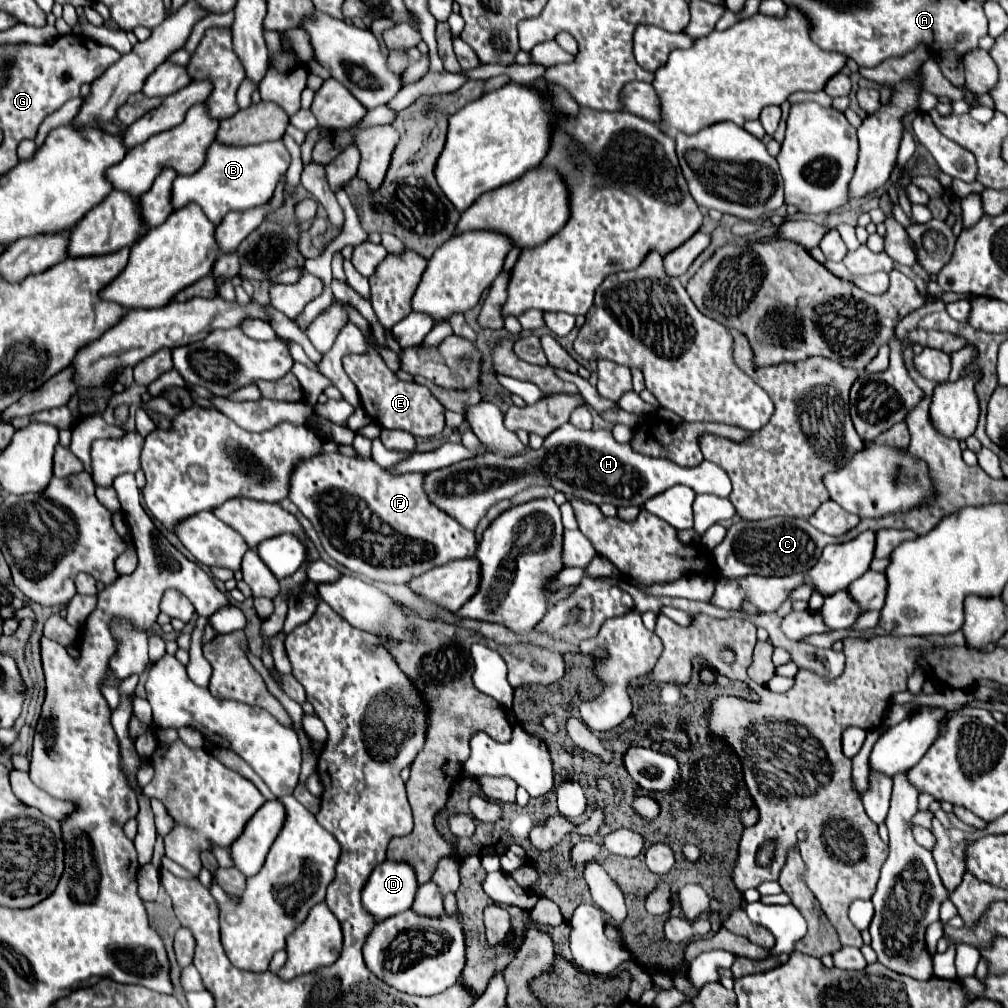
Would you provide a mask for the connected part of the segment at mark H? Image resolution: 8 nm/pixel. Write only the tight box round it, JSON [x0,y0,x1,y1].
[424,424,730,530]

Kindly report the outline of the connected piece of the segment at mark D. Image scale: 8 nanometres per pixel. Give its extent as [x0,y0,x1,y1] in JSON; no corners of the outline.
[362,860,416,922]

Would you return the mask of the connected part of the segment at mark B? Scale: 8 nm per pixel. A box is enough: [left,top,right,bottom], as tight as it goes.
[172,140,290,224]

